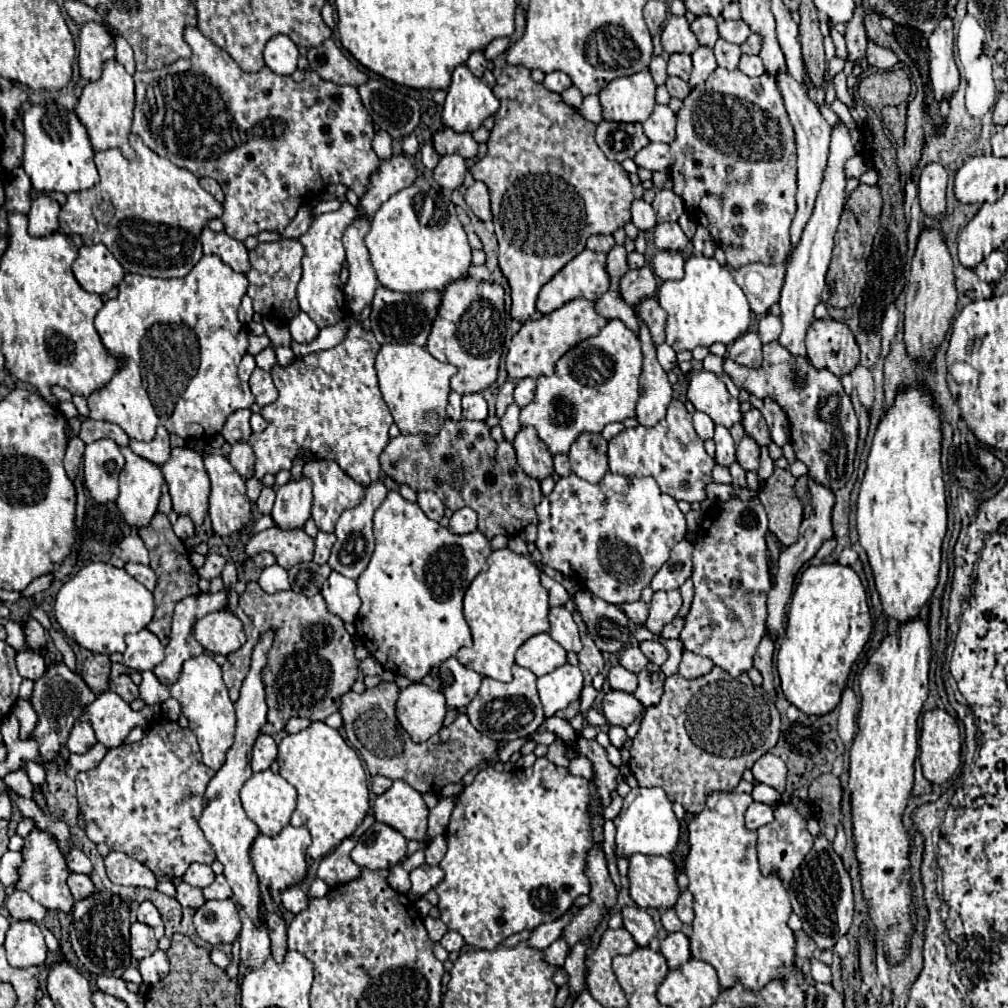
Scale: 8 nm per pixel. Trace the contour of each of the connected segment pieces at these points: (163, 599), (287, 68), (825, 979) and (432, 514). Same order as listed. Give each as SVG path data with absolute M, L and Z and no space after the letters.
M156 513L152 517L152 521L146 525L146 527L140 527L136 529L136 533L140 535L140 539L146 543L148 551L150 551L150 567L152 571L156 573L158 577L158 587L154 591L154 605L156 605L156 611L154 611L154 617L148 625L148 629L158 637L158 639L166 639L170 635L170 623L172 623L172 611L174 611L174 605L188 597L188 595L196 595L200 593L198 589L198 571L192 567L190 563L190 553L188 549L184 547L184 543L180 539L176 539L174 531L172 531L172 525L168 521L166 515L160 515Z
M276 35L266 43L264 61L276 75L292 75L298 63L298 47L286 35Z
M816 959L812 961L812 977L816 981L820 981L820 983L830 983L832 981L832 973L830 973L828 965L824 965L824 963L816 961Z
M418 491L418 505L432 521L440 521L444 517L444 503L432 491Z

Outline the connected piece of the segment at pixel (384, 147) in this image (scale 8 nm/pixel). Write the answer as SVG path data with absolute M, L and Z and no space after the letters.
M378 131L374 135L372 147L380 159L388 159L388 155L392 155L392 137L386 131Z

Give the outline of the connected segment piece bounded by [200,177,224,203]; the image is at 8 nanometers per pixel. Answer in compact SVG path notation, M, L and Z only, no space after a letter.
M202 177L200 179L200 185L218 201L218 203L222 203L224 201L224 193L222 193L222 189L220 189L220 185L214 181L214 179L210 179L210 177Z

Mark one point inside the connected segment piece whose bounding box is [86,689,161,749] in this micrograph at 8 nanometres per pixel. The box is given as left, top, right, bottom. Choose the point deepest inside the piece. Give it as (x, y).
(112, 719)

